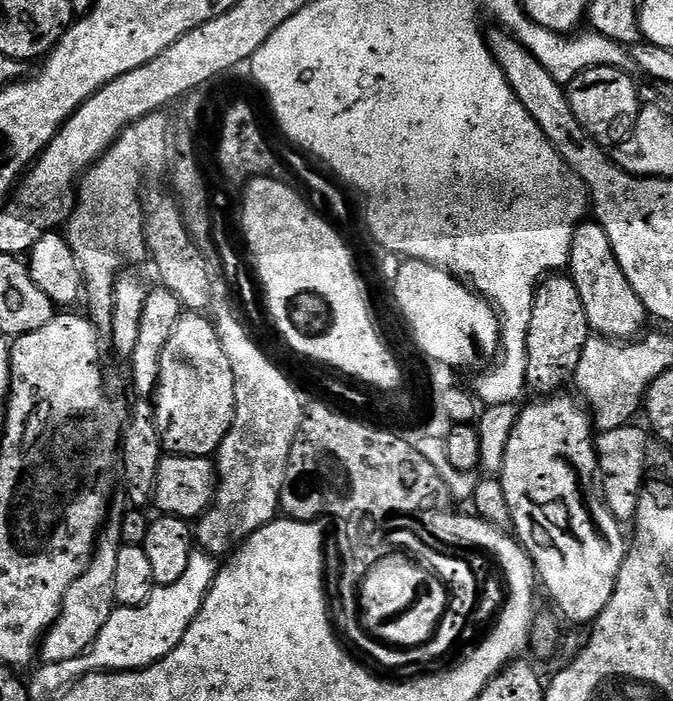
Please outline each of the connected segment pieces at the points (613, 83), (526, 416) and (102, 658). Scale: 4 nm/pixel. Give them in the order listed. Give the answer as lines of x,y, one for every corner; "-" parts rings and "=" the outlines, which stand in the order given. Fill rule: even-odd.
616,68
586,69
566,86
570,110
589,136
601,146
624,143
636,126
642,107
640,92
627,71
=
557,394
533,399
529,408
519,409
516,425
512,427
506,442
504,464
500,467
498,479
502,490
506,490
506,506
510,506
512,519
511,531
535,564
539,583
548,587
553,602
560,607
559,615
565,621
568,619
576,624
591,625
602,610
606,610
606,602
610,602
614,594
618,570
622,570
626,540
624,544
621,521
605,504
598,487
594,431
584,413
585,405
576,400
571,400
568,394
=
203,550
193,551
190,566
186,566
186,574
182,574
178,582
153,588
150,598
146,598
142,606
113,608
98,638
94,638
88,651
75,660
77,673
133,672
135,668
148,668
166,658
166,654
170,654
170,650
182,642
190,622
194,622
198,610
202,610
202,602
208,597
217,571
218,564
213,557

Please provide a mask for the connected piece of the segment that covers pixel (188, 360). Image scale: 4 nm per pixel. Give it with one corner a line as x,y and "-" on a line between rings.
185,311
178,326
174,326
174,334
170,334
170,342
166,342
162,350
154,397
154,415
160,443
168,454
211,457
219,448
222,438
226,438
236,417
234,370
230,370
230,358
226,358
226,350
222,350
216,325
207,315

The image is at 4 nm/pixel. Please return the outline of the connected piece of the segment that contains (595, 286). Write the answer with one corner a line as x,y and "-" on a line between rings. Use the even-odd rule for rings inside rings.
582,222
576,227
574,242
570,242
568,268
574,286
578,286
578,294
582,294
589,329
595,335
607,336
617,342
631,342
645,331
644,323
650,320
646,306
642,298
634,294
634,286
630,286
626,274
622,274
622,266
618,266
618,258
614,258
614,250
610,246
610,238
606,238
606,230
602,230
600,224

